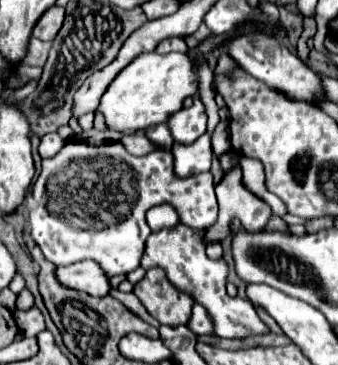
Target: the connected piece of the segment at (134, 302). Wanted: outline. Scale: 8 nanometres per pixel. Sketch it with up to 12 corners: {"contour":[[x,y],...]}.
{"contour":[[112,290],[116,300],[120,300],[126,308],[138,314],[148,324],[160,326],[158,320],[146,312],[146,308],[132,292],[122,294]]}

